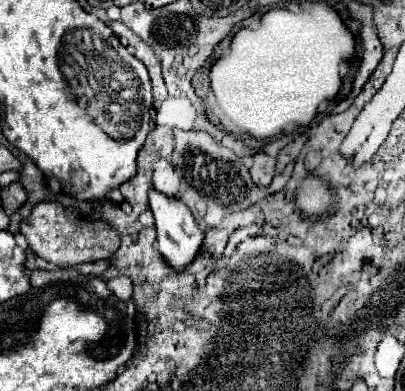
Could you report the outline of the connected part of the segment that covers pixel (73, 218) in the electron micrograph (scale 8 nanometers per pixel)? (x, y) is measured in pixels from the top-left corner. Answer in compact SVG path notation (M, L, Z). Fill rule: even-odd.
M42 201L32 209L32 215L22 221L20 233L28 239L30 249L54 267L80 265L86 261L108 259L120 247L120 233L106 221L90 221L78 209L66 213L56 201Z

